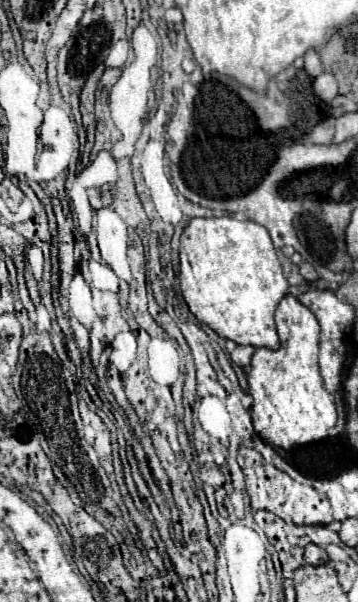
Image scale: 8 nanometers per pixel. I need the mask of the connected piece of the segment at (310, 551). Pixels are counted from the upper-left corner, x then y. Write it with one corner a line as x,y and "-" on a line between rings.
308,544
304,548
304,562
306,564
312,564
312,566
320,566
320,564
326,564
328,562
328,554
324,552
324,548
316,546
316,544

